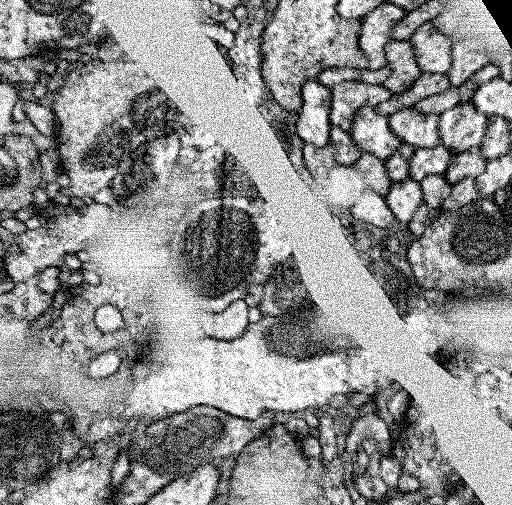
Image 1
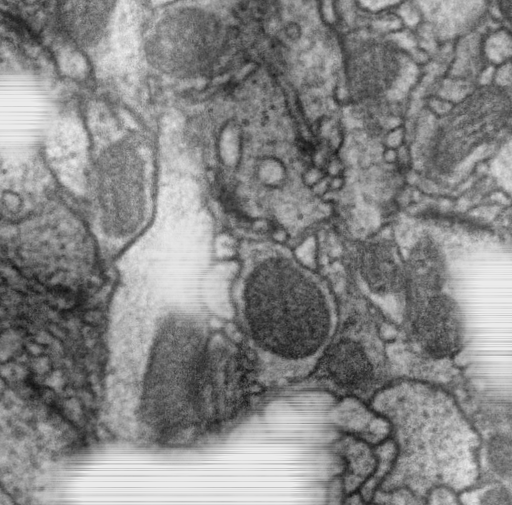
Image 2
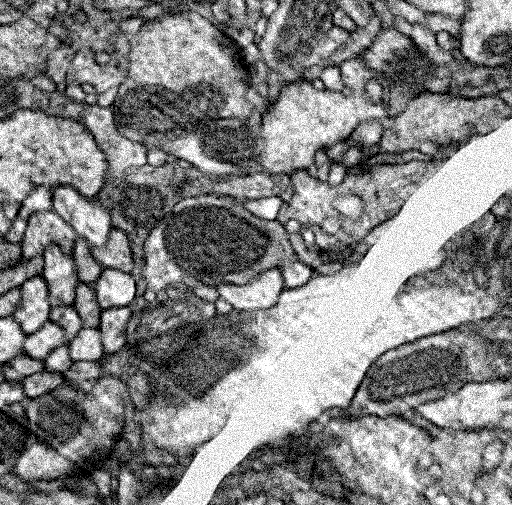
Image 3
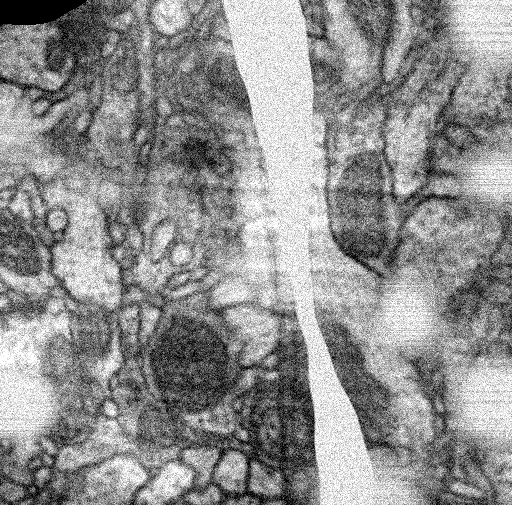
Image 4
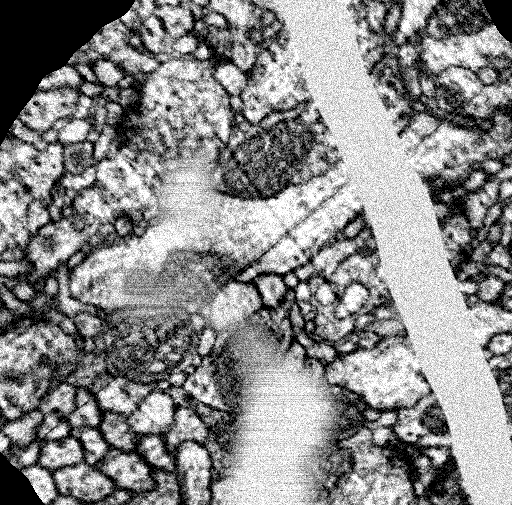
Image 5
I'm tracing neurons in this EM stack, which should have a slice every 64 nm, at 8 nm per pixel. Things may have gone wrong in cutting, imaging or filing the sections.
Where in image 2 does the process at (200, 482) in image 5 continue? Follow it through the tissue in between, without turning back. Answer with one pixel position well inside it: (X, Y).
(349, 415)

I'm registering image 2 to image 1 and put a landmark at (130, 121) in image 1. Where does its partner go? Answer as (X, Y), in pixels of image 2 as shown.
(442, 295)

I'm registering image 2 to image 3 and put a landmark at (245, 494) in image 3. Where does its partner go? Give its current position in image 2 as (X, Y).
(69, 387)

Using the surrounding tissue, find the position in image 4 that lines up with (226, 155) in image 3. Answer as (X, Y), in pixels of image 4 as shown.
(103, 343)

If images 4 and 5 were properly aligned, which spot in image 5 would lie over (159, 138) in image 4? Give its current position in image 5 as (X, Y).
(491, 211)

